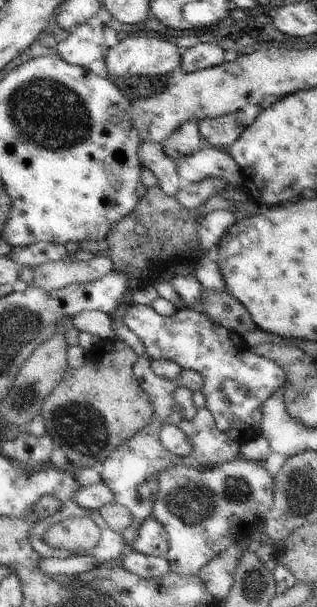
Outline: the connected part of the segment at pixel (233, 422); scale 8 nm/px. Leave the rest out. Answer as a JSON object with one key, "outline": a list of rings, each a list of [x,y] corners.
{"outline":[[[132,304],[123,322],[145,345],[151,359],[171,360],[183,371],[203,376],[205,407],[213,414],[215,424],[239,444],[259,438],[262,408],[275,390],[287,381],[285,370],[273,360],[258,356],[248,347],[243,336],[215,324],[207,314],[182,309],[171,317],[159,316],[151,306]]]}

